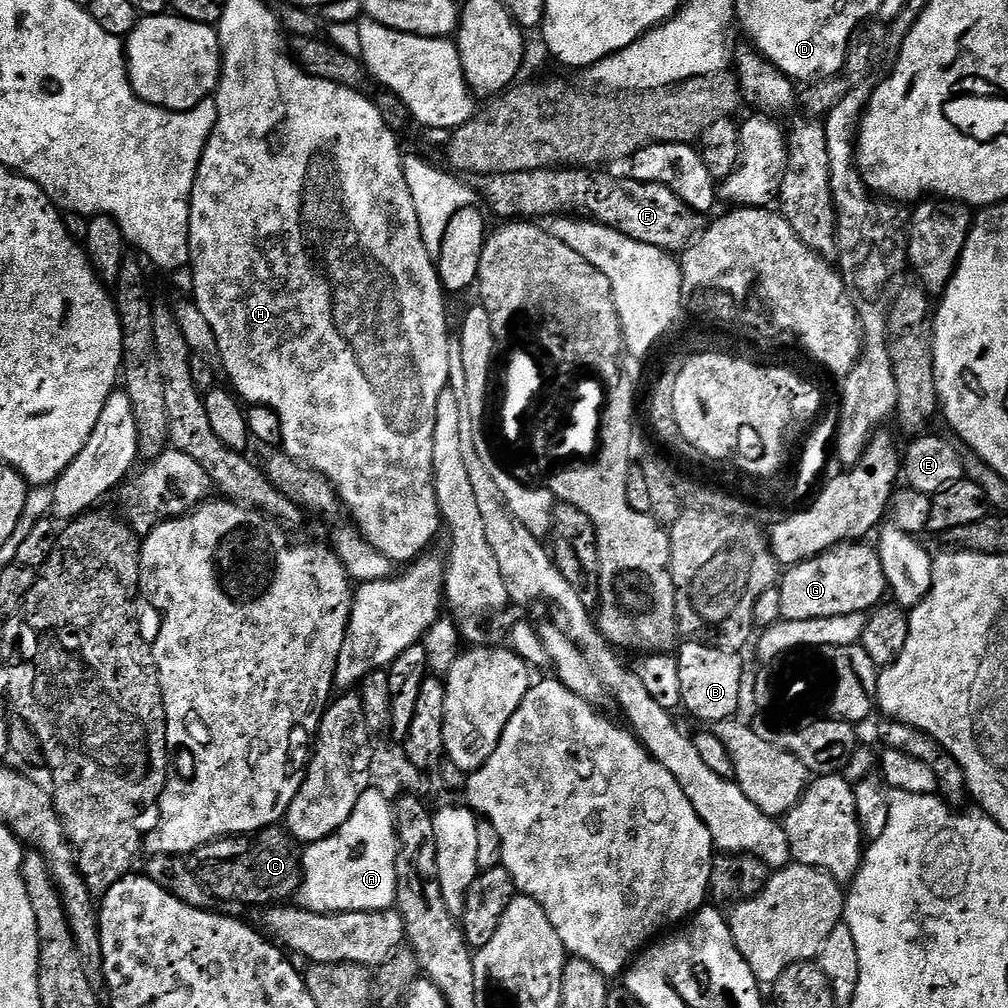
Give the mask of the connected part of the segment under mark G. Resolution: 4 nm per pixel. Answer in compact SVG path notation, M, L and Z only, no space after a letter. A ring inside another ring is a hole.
M849 542L836 544L828 552L818 554L801 564L793 564L788 572L779 577L780 590L780 618L794 622L806 622L806 618L830 618L831 616L845 616L846 614L868 614L885 599L888 592L886 574L882 570L880 553L868 542Z

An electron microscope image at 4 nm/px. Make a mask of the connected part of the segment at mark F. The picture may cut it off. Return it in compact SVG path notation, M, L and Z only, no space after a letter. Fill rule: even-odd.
M553 166L539 168L533 172L507 172L506 174L473 175L470 183L479 199L485 200L489 208L500 218L587 218L605 224L634 242L646 242L665 254L678 254L687 248L706 226L705 217L687 206L672 190L658 182L646 182L625 178L619 180L608 170L589 170L575 166Z

